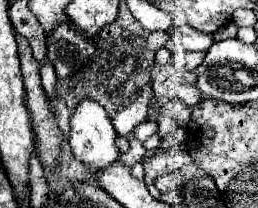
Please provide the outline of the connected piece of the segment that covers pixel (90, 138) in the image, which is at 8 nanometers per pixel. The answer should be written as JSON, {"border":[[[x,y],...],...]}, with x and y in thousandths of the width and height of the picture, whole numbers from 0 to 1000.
{"border":[[[357,471],[302,481],[302,500],[295,500],[295,519],[287,519],[279,558],[271,558],[271,663],[264,663],[295,769],[326,779],[357,817],[411,808],[419,788],[434,788],[442,769],[465,760],[465,721],[450,712],[442,673],[450,673],[450,625],[434,606],[426,558],[403,529],[403,510],[388,510]]]}

